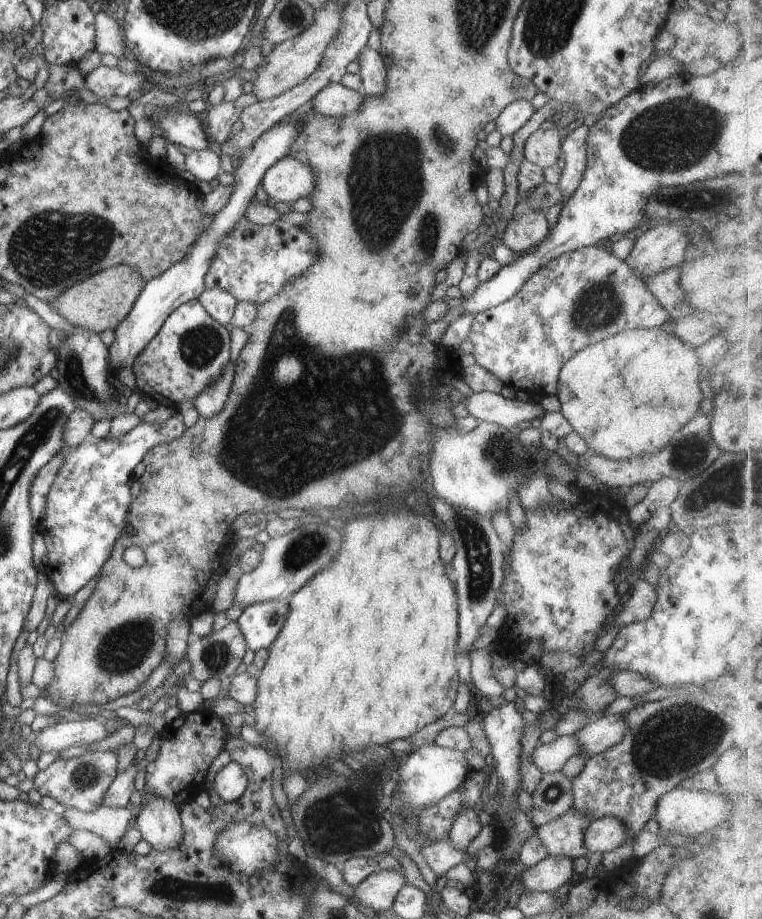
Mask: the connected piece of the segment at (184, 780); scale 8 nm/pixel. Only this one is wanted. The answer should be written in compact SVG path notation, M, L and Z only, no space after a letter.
M210 710L176 712L169 716L168 723L158 733L162 744L155 761L149 762L144 770L141 802L146 803L151 795L156 795L173 802L178 808L181 804L194 801L196 795L204 790L208 767L218 754L224 753L228 728L223 719Z

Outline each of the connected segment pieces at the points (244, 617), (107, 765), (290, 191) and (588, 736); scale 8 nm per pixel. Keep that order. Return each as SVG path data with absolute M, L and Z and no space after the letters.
M287 600L262 601L244 608L236 624L252 652L269 650L289 615Z
M92 750L78 757L56 759L45 770L39 770L33 783L43 797L57 800L64 808L91 813L103 804L104 795L118 773L118 757L114 751Z
M286 155L265 170L261 185L273 201L294 203L298 198L311 196L316 179L308 163Z
M605 714L576 732L584 754L597 755L619 743L630 730L625 714Z

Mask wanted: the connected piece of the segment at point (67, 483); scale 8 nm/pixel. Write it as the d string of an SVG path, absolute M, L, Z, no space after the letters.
M179 413L171 416L161 424L139 423L128 433L114 439L100 439L96 444L64 446L58 453L64 453L65 459L57 472L47 496L46 514L37 528L41 531L47 546L48 563L43 571L52 583L54 593L60 599L70 600L80 588L84 588L90 579L100 572L104 563L110 558L118 535L125 529L127 512L132 500L130 487L134 478L132 470L143 462L144 455L156 445L178 438L186 426Z

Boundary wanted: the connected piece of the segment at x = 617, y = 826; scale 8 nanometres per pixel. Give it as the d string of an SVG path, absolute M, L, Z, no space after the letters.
M603 816L593 820L586 829L583 841L590 852L607 854L626 842L628 837L629 828L622 819L615 816Z

